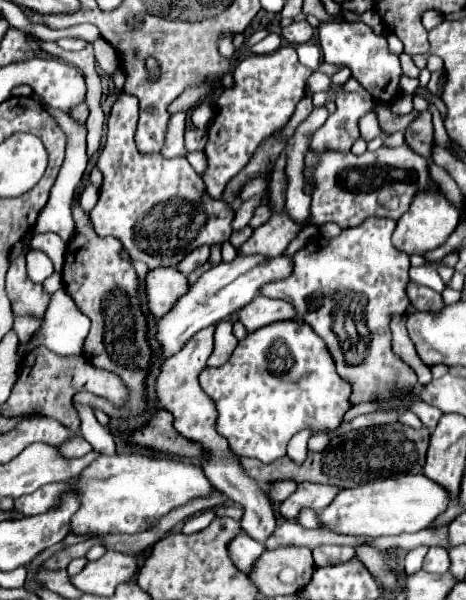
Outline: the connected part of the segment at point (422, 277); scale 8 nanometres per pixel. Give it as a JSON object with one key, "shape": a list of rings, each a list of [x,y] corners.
{"shape":[[[420,266],[420,268],[412,268],[410,270],[410,280],[416,282],[416,284],[422,284],[422,286],[428,286],[436,292],[442,292],[444,290],[444,282],[440,280],[440,274],[438,274],[438,268],[436,266]]]}

